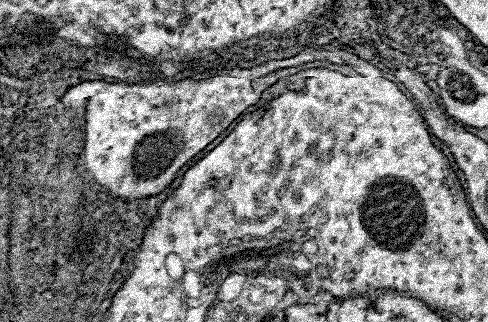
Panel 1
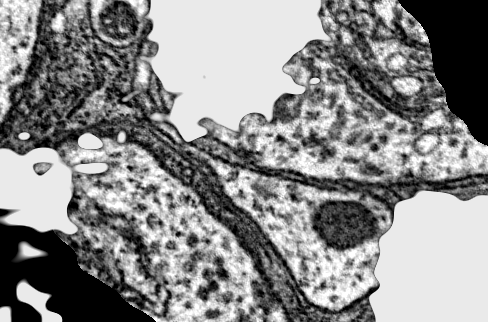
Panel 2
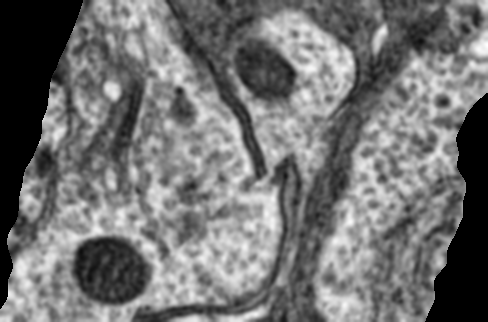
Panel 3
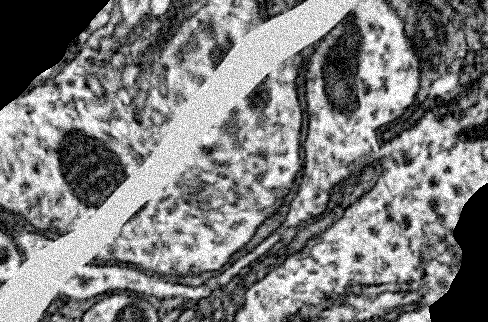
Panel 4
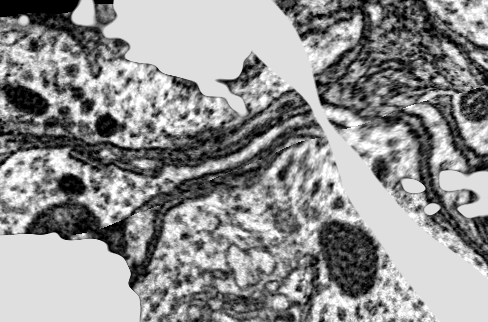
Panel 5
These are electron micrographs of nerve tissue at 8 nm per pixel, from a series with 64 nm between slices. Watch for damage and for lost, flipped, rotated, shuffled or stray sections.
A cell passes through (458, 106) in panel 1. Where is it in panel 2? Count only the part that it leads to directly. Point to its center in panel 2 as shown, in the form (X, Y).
(121, 8)

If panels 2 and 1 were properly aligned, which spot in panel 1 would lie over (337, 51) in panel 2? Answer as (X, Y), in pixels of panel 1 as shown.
(295, 250)

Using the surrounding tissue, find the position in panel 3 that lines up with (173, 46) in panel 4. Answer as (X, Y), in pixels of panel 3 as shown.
(139, 122)

